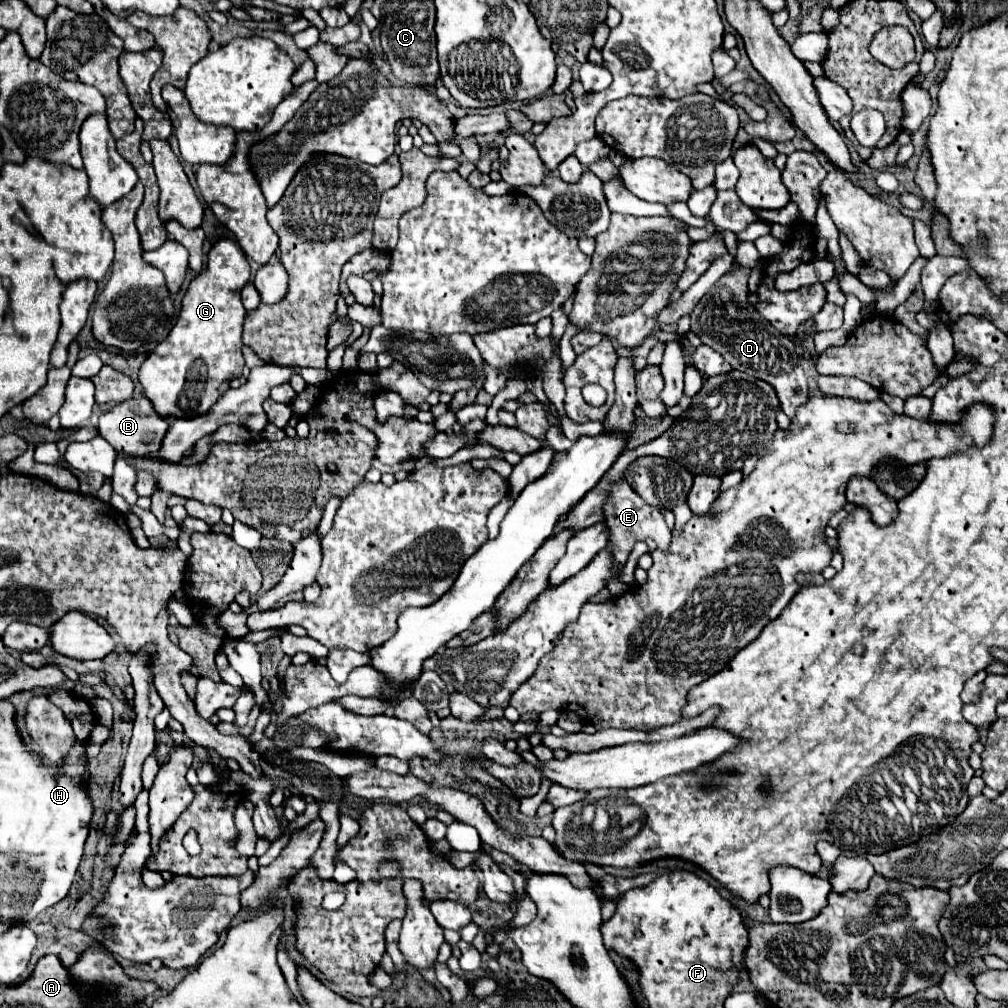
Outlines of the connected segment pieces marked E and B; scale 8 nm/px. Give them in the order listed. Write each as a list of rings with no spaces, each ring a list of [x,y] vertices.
[[[623,479],[623,481],[617,481],[617,483],[611,483],[611,491],[607,493],[607,499],[603,503],[603,523],[607,527],[607,533],[609,533],[609,541],[607,541],[607,549],[613,553],[613,561],[615,561],[615,567],[617,571],[623,569],[633,545],[637,541],[647,541],[647,539],[655,539],[657,547],[659,549],[667,549],[669,547],[669,541],[671,541],[671,531],[661,515],[661,511],[653,505],[647,505],[633,489],[631,485]]]
[[[145,397],[127,399],[99,417],[101,437],[105,437],[117,453],[127,455],[127,457],[141,457],[141,455],[155,453],[161,447],[161,441],[163,441],[167,429],[169,429],[167,421],[155,413],[151,401]]]

